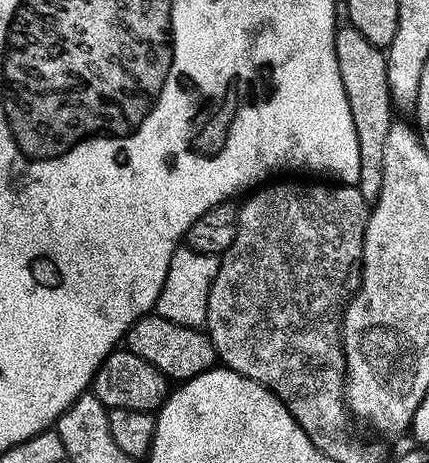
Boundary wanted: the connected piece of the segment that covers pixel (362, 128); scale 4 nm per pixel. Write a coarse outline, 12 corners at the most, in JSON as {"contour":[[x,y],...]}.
{"contour":[[350,26],[335,33],[361,150],[358,187],[379,197],[393,123],[387,57]]}

